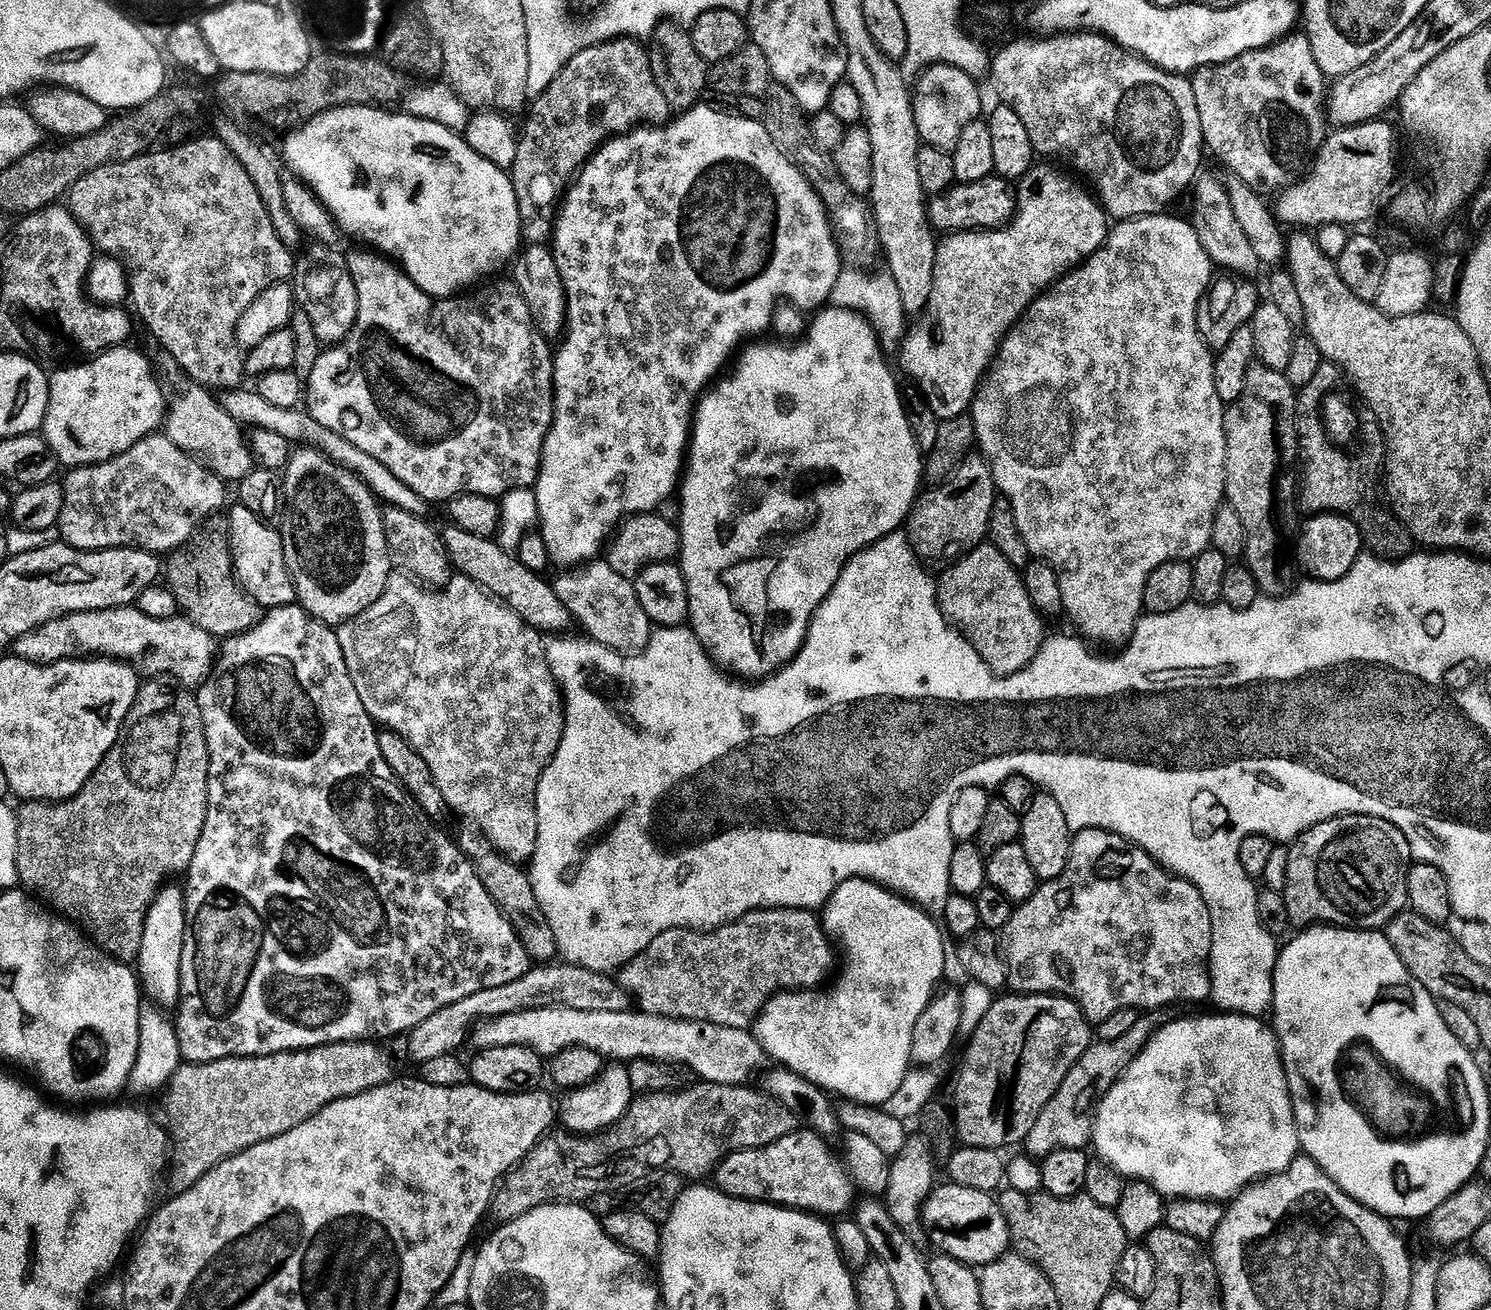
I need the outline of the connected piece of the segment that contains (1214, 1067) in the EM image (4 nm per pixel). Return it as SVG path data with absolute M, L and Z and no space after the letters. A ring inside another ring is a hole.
M1215 1014L1216 1016L1192 1016L1189 1020L1165 1023L1152 1036L1152 1040L1134 1058L1134 1062L1120 1075L1120 1081L1110 1089L1100 1101L1094 1113L1092 1138L1095 1155L1105 1160L1109 1169L1116 1169L1121 1176L1136 1182L1152 1184L1166 1198L1181 1200L1231 1201L1245 1188L1269 1177L1286 1171L1301 1155L1300 1128L1296 1124L1296 1111L1292 1105L1292 1091L1288 1089L1288 1074L1284 1071L1284 1057L1275 1031L1264 1025L1263 1019L1235 1014Z

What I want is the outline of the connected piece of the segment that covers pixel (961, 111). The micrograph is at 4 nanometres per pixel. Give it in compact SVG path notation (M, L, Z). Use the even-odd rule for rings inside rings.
M938 63L930 64L919 73L920 81L916 84L916 113L914 119L919 137L925 145L945 150L955 149L956 144L962 138L966 126L970 126L978 119L980 113L980 88L971 71L959 68L954 64Z

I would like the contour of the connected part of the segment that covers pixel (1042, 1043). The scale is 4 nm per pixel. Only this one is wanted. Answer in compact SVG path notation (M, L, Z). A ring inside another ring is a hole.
M1052 993L1052 1000L1054 1006L1042 1010L1041 1014L1038 1014L1031 1022L1032 1026L1026 1038L1024 1050L1018 1060L1020 1076L1014 1090L1014 1104L1008 1118L1011 1122L1011 1128L1016 1128L1018 1118L1026 1118L1028 1124L1032 1120L1032 1124L1028 1128L1029 1132L1034 1130L1042 1111L1049 1105L1051 1098L1054 1098L1054 1095L1061 1089L1062 1082L1066 1080L1066 1074L1073 1069L1078 1059L1082 1058L1082 1054L1086 1052L1094 1040L1092 1026L1090 1030L1086 1020L1088 1018L1079 1001L1061 993ZM1056 1022L1058 1022L1057 1034L1055 1030ZM1056 1036L1060 1040L1064 1039L1064 1046L1060 1052L1057 1052L1053 1045Z

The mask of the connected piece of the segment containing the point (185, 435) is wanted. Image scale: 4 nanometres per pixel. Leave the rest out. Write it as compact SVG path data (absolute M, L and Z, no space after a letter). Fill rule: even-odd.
M191 386L176 397L171 397L166 408L166 435L184 449L197 457L205 456L211 467L223 477L243 478L254 467L254 457L249 437L244 436L241 421L229 409L224 409L215 400L213 393L204 386ZM212 395L212 396L211 396Z

